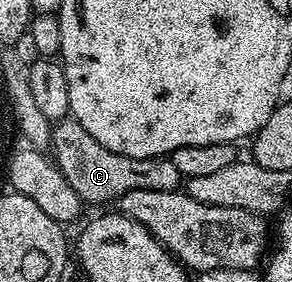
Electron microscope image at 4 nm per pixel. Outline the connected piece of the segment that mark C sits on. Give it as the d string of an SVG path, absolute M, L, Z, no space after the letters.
M66 116L54 125L53 135L49 141L52 161L56 162L59 172L67 180L70 191L76 194L82 203L109 202L116 203L127 192L136 189L151 189L155 192L176 190L182 185L183 179L179 168L175 168L172 157L132 158L119 152L111 152L83 128L71 116Z

